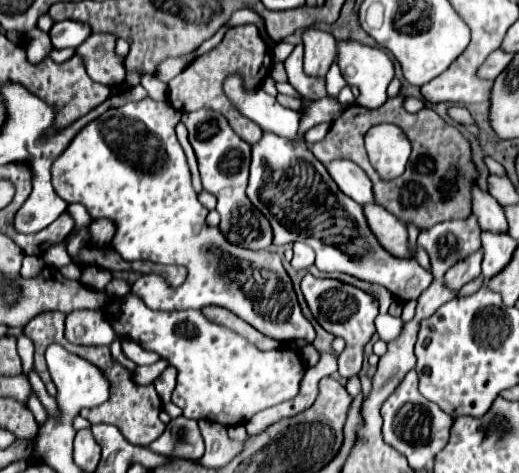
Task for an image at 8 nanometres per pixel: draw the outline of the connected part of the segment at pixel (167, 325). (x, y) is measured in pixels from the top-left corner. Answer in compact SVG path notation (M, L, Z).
M126 293L124 297L110 297L102 315L120 337L130 337L140 347L156 351L178 369L172 403L190 419L208 419L226 427L246 423L258 411L292 399L306 371L298 351L286 347L260 351L238 333L208 321L196 309L162 313L148 309L134 293Z

